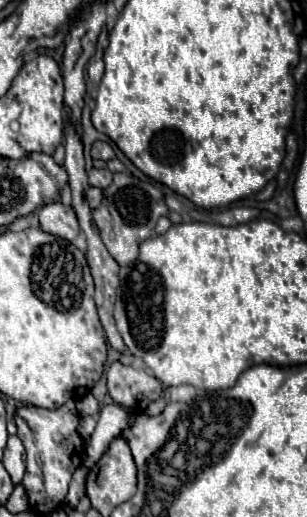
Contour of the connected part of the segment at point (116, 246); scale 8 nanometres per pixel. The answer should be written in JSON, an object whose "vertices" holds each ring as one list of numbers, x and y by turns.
{"vertices":[[116,173,110,187,104,189,102,205,92,211,100,237,108,253,118,261,118,265,128,265,138,257,138,245,152,237,154,225,162,215,168,215,162,191,152,183,132,177,130,173]]}

